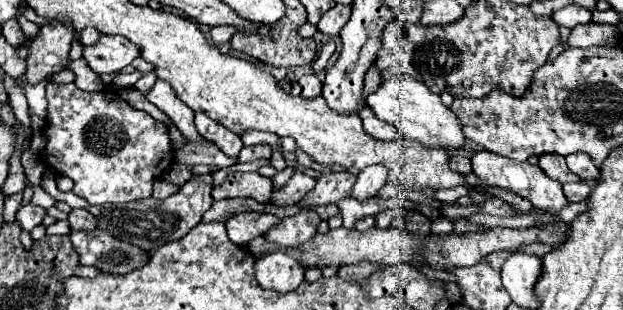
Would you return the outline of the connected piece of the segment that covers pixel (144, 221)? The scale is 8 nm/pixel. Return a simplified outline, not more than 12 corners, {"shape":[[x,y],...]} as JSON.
{"shape":[[211,175],[155,201],[89,207],[145,251],[181,239],[213,205]]}

